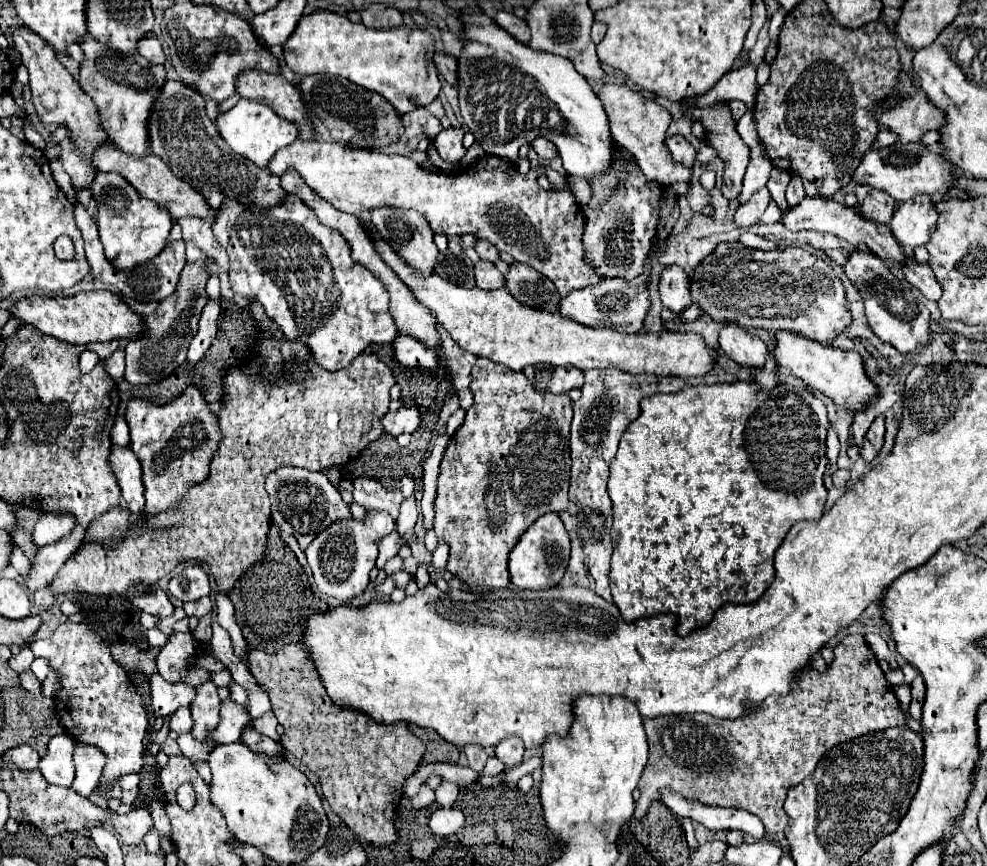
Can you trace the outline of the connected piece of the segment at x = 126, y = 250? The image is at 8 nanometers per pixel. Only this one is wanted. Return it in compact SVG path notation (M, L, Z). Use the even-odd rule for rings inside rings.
M95 173L95 179L89 185L93 199L97 201L97 227L101 243L105 245L107 259L115 265L115 269L133 269L135 265L155 257L167 245L167 237L171 231L171 215L155 201L143 199L135 187L123 179L119 173Z

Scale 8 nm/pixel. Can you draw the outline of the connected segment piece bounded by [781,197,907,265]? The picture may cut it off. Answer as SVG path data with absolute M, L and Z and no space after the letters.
M805 197L801 201L801 205L789 209L781 223L791 229L791 231L799 231L799 229L813 229L813 231L819 231L819 233L831 233L839 239L845 239L849 241L851 245L859 245L859 243L865 243L875 255L879 255L881 259L893 259L897 261L899 265L905 263L905 253L899 245L899 241L895 239L895 235L891 233L891 227L889 225L879 225L879 223L873 223L869 219L865 219L859 209L855 207L847 207L845 203L837 203L833 199L823 199L823 197Z

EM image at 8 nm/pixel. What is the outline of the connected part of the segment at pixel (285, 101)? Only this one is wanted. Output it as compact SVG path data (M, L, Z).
M243 71L235 79L235 91L259 103L269 105L279 117L299 125L299 139L315 139L315 131L305 117L299 91L293 83L287 83L281 75L269 75L263 71Z

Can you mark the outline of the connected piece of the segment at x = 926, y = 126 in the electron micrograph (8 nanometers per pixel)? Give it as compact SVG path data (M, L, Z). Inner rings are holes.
M901 79L901 91L911 91L907 99L887 111L875 111L879 123L899 135L901 143L919 141L925 131L939 131L945 123L945 111L935 107L927 95L915 87L909 87L909 79Z

